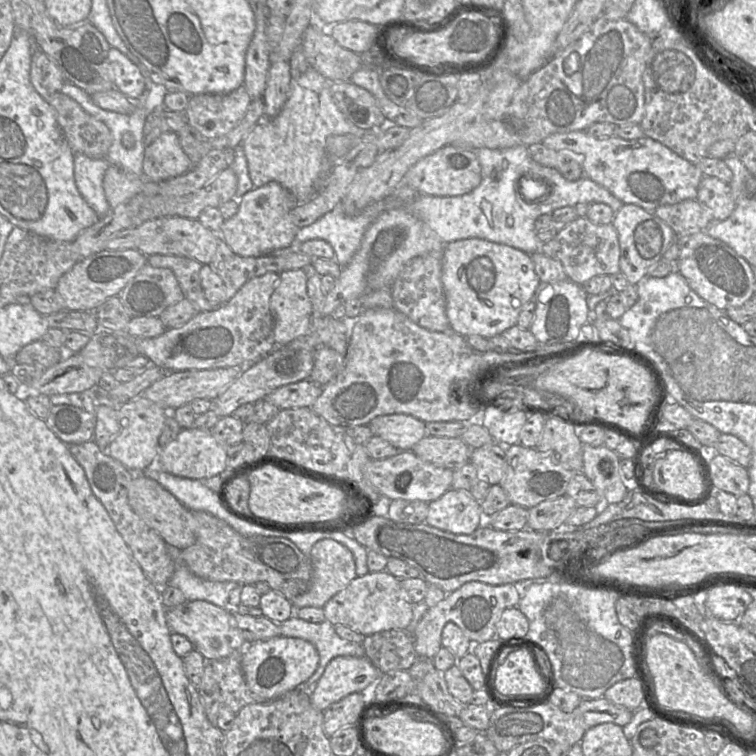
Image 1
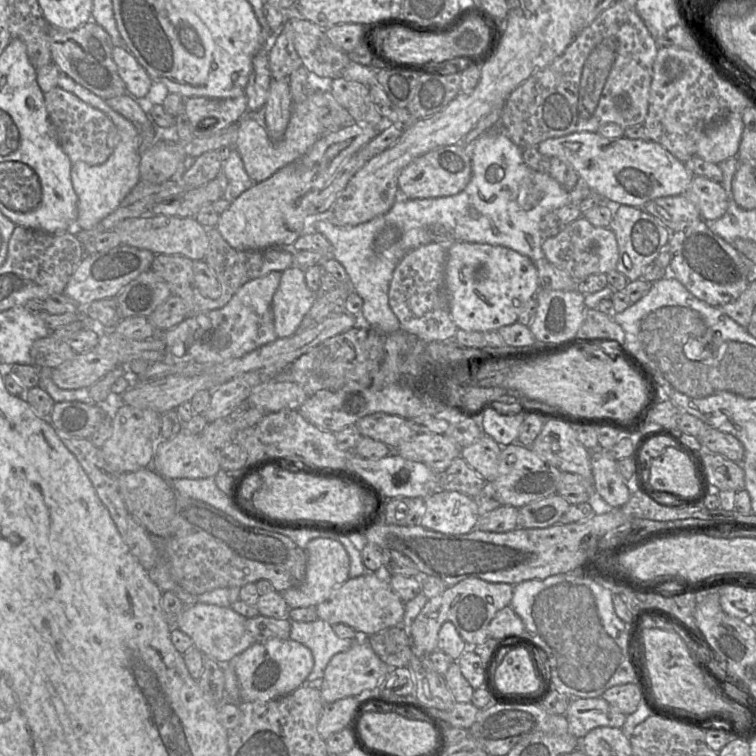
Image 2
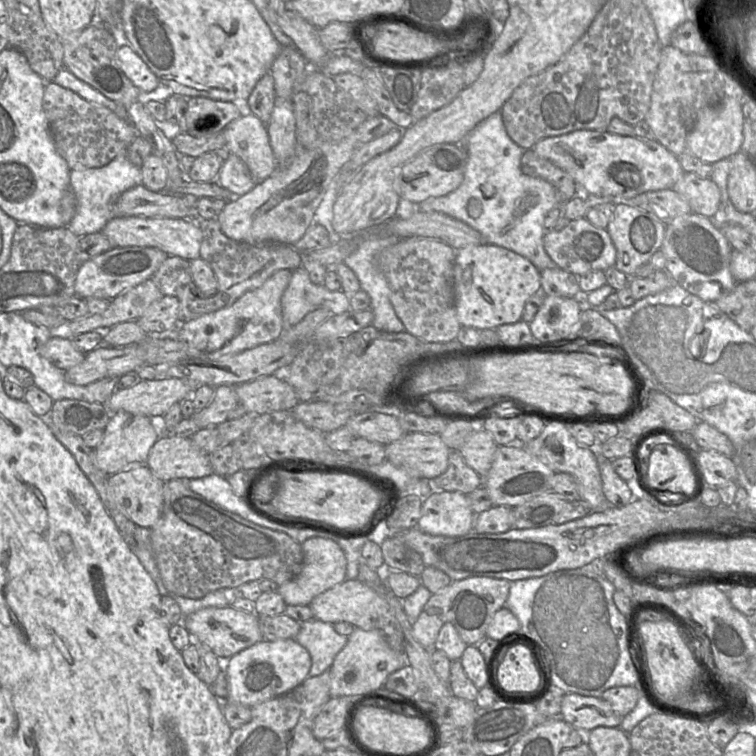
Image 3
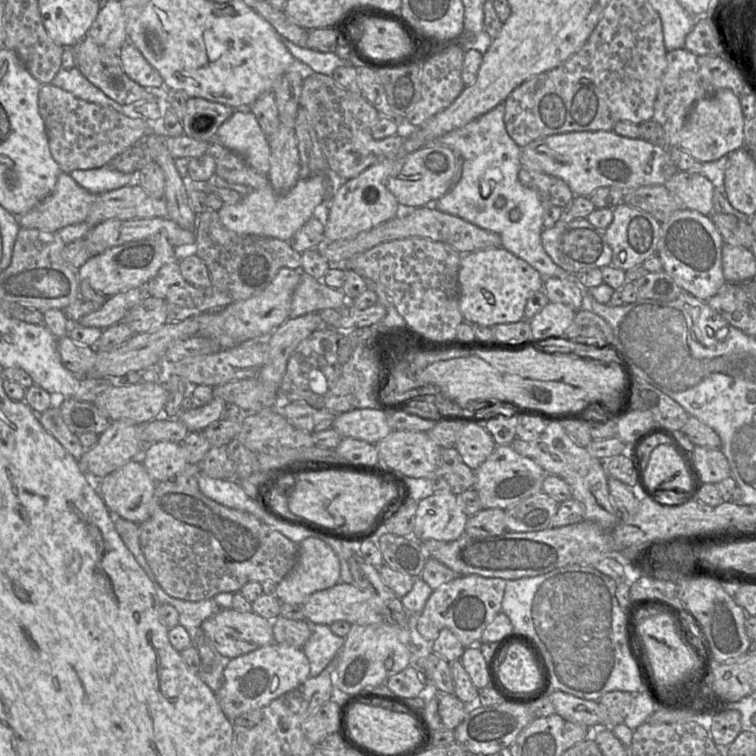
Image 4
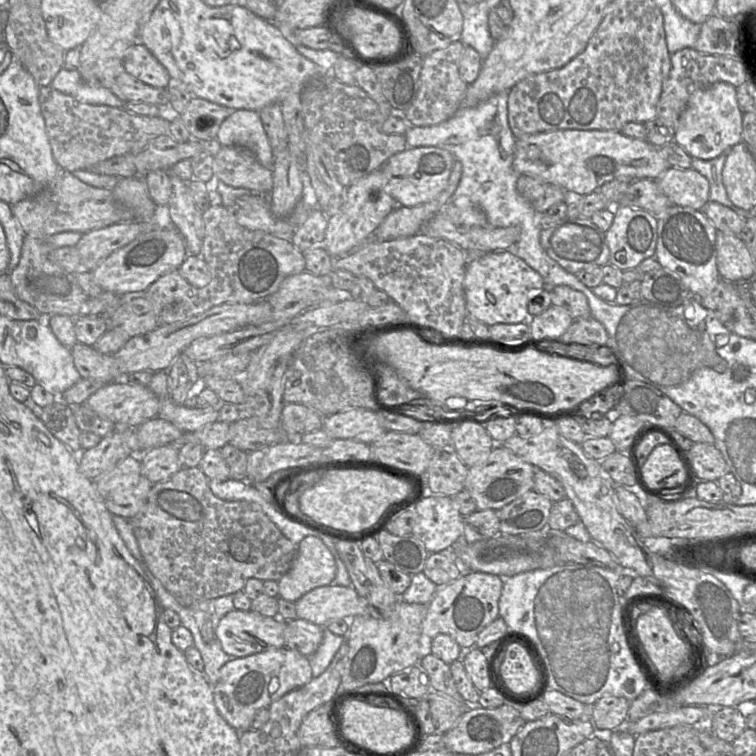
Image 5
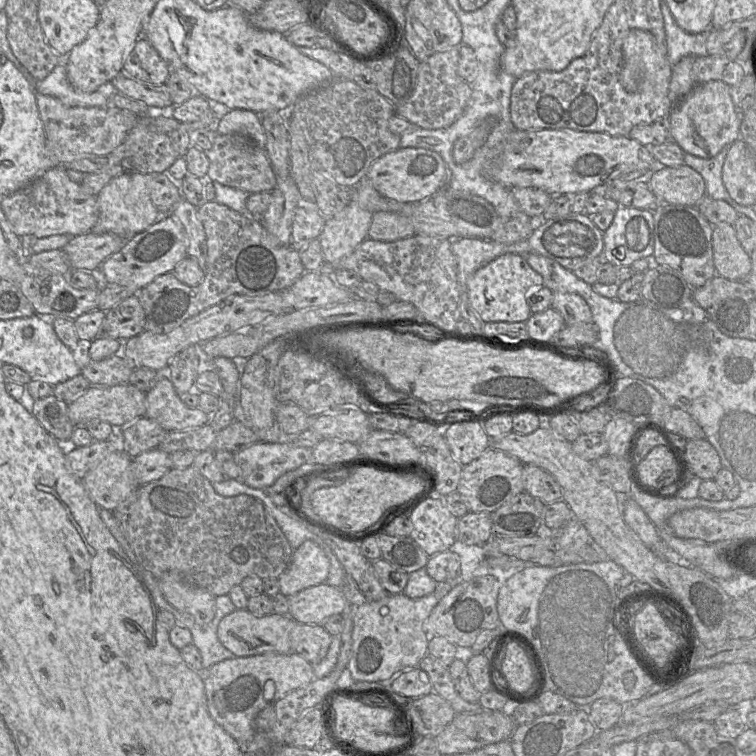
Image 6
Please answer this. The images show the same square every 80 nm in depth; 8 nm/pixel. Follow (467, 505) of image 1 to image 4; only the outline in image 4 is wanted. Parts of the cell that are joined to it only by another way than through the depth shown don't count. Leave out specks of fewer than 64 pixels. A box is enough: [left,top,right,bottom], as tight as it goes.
[412,492,468,541]

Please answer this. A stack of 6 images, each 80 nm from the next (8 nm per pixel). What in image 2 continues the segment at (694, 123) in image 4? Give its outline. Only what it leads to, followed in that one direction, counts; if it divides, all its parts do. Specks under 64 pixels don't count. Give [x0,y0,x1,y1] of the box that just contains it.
[696,113,744,164]

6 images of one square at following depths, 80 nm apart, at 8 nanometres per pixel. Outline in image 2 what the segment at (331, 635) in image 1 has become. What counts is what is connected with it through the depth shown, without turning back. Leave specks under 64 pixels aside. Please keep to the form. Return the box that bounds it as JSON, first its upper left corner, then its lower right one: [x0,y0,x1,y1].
[290,618,356,683]

